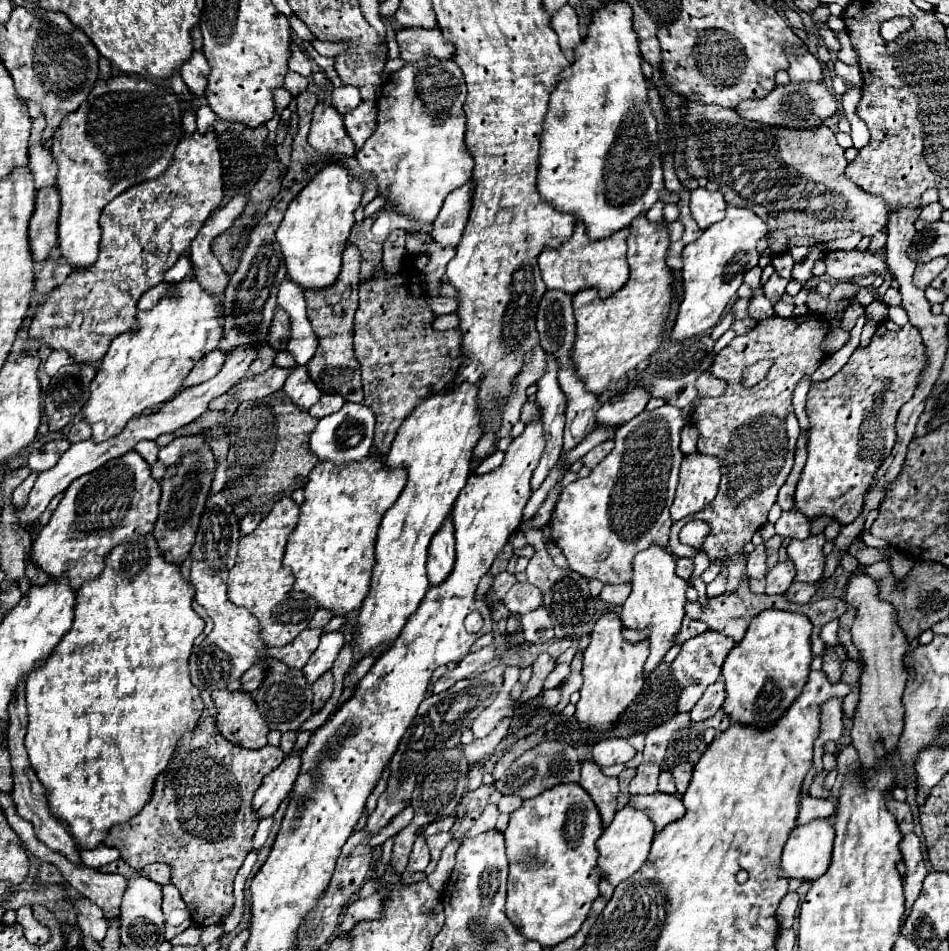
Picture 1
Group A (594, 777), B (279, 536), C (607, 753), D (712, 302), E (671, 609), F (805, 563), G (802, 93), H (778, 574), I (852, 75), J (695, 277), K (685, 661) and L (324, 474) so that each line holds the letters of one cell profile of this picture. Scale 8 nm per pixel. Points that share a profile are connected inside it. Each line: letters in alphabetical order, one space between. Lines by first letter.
A
B
C
D J
E
F
G
H
I
K
L

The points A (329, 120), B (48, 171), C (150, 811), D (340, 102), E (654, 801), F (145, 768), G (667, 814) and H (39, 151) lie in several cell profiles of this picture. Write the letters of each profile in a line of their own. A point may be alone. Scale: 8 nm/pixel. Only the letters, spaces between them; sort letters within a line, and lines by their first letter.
A
B H
C
D
E G
F

